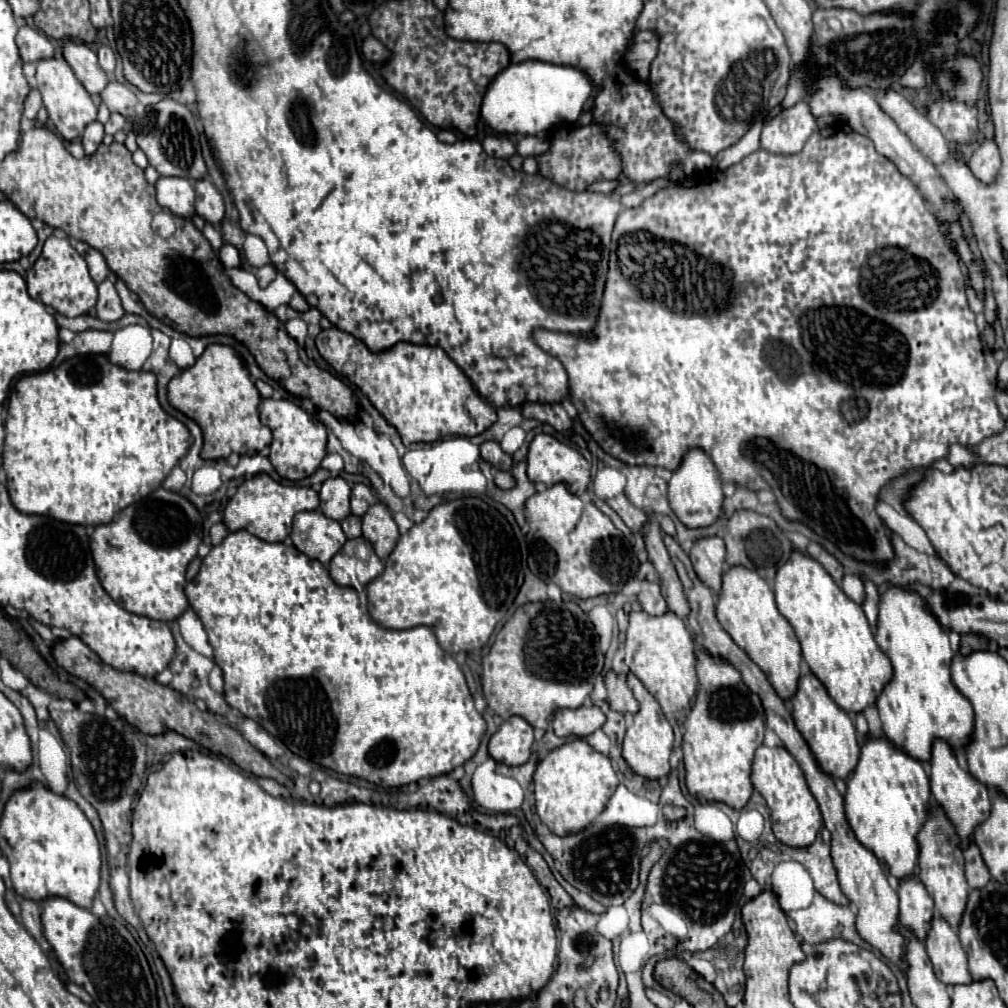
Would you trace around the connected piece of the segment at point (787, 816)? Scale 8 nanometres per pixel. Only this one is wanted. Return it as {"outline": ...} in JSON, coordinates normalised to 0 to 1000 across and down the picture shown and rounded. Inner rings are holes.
{"outline":[[[752,741],[746,759],[746,779],[760,793],[766,811],[766,824],[772,834],[784,840],[802,840],[810,834],[815,820],[815,809],[800,771],[790,753],[778,741]]]}

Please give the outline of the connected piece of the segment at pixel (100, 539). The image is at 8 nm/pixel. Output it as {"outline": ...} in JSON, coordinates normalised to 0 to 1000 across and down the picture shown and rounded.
{"outline":[[[157,483],[141,497],[125,503],[111,519],[97,521],[89,533],[89,547],[101,582],[121,604],[157,616],[173,616],[187,602],[183,590],[183,580],[185,580],[183,570],[188,557],[194,553],[198,539],[200,539],[198,507],[185,493],[171,489],[163,483]]]}

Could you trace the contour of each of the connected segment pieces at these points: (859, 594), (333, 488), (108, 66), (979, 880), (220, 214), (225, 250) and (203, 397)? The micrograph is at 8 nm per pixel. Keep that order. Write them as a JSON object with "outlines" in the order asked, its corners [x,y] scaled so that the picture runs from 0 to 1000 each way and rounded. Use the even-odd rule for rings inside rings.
{"outlines":[[[[837,570],[835,586],[839,586],[839,590],[841,590],[847,598],[851,598],[851,600],[855,600],[857,594],[859,594],[857,578],[855,578],[851,572],[847,572],[847,570]]],[[[329,473],[319,479],[317,507],[331,517],[347,511],[347,483],[339,473]]],[[[101,45],[97,49],[97,63],[99,66],[105,70],[105,72],[111,72],[113,66],[115,66],[115,57],[113,57],[113,51],[107,47],[107,45]]],[[[962,836],[962,840],[956,844],[956,852],[958,852],[958,874],[960,874],[962,882],[978,880],[978,876],[982,874],[982,866],[966,836]]],[[[208,178],[192,182],[194,186],[194,211],[208,223],[220,223],[222,219],[222,199]]],[[[224,241],[218,249],[216,249],[216,253],[218,253],[218,259],[222,261],[222,265],[238,265],[238,251],[236,251],[236,247],[232,245],[232,243],[228,243],[228,241]]],[[[206,342],[190,364],[179,368],[167,380],[167,398],[173,406],[198,422],[202,432],[198,451],[202,457],[224,455],[228,449],[256,449],[270,438],[270,428],[256,416],[258,390],[248,378],[238,356],[224,342]]]]}

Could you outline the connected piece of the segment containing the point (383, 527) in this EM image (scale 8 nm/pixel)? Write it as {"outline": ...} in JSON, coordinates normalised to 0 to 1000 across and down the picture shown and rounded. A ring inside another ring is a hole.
{"outline":[[[373,499],[363,507],[359,513],[359,531],[371,541],[377,555],[383,555],[389,549],[395,537],[395,523],[381,499]]]}

